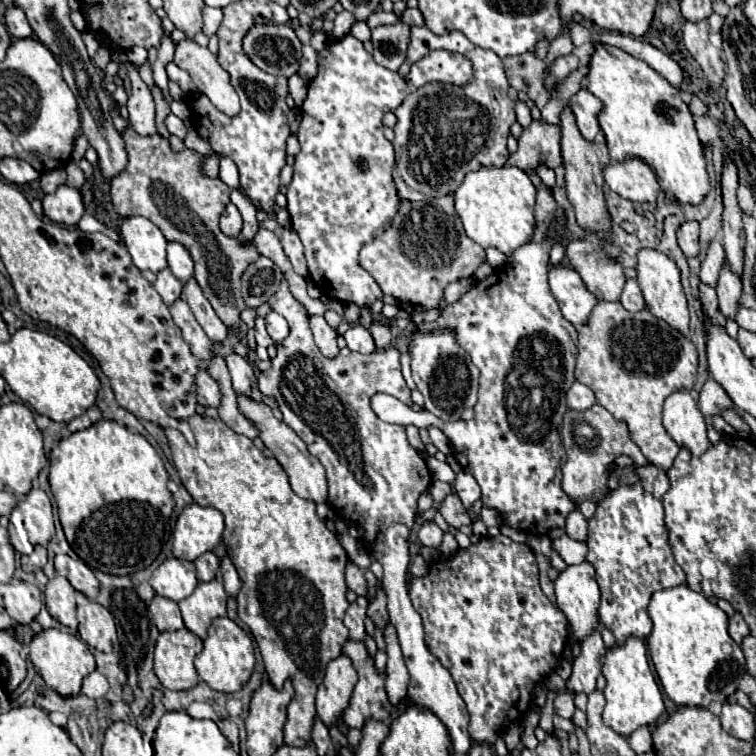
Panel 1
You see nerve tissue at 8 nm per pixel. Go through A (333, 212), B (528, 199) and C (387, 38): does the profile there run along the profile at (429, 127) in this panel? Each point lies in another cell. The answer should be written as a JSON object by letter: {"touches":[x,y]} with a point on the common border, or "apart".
{"A":{"touches":[436,81]},"B":{"touches":[472,171]},"C":{"touches":[404,59]}}

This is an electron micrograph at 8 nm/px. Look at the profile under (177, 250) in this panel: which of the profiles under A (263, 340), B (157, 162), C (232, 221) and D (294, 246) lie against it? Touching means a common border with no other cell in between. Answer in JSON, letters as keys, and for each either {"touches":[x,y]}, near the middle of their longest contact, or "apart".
{"A":"apart","B":{"touches":[187,251]},"C":"apart","D":"apart"}

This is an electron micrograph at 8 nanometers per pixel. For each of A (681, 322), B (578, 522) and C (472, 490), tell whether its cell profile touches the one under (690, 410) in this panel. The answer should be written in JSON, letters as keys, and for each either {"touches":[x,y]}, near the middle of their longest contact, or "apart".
{"A":"apart","B":"apart","C":"apart"}

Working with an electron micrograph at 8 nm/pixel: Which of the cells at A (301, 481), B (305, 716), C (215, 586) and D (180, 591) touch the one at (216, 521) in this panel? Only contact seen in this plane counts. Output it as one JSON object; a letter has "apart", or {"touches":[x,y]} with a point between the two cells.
{"A":"apart","B":{"touches":[219,511]},"C":"apart","D":{"touches":[182,559]}}

